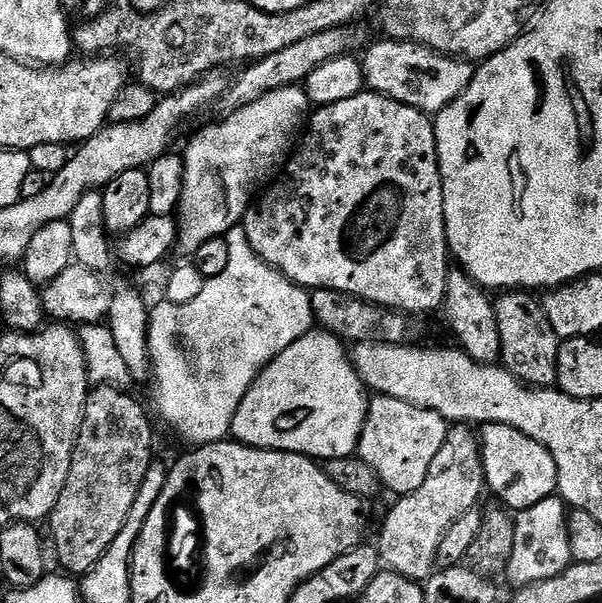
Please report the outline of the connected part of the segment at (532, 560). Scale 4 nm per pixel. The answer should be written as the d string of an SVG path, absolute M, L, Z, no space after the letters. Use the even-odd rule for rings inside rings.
M554 494L535 502L535 506L524 509L517 520L515 554L507 572L518 580L518 585L539 584L555 578L574 563L573 541L571 539L571 512L564 499Z

